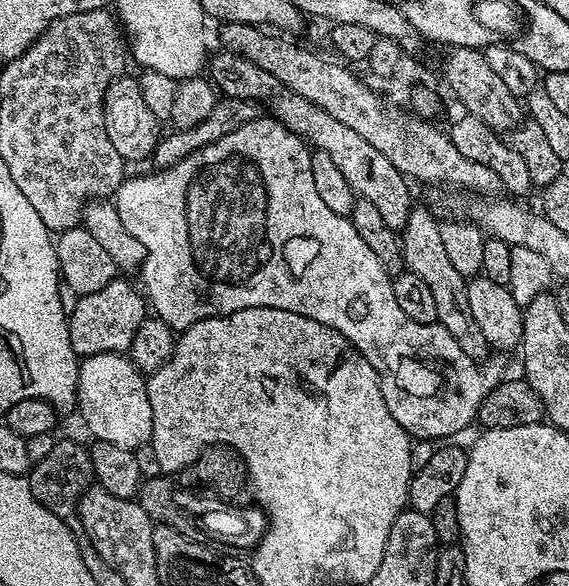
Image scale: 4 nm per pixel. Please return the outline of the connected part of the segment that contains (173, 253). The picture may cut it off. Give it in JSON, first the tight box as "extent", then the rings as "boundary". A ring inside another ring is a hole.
{"extent":[113,117,489,441],"boundary":[[[260,117],[241,125],[241,129],[233,129],[225,137],[221,137],[212,143],[206,143],[201,149],[189,153],[181,161],[177,161],[171,167],[152,170],[152,175],[135,175],[124,178],[123,184],[115,190],[113,202],[117,213],[121,217],[125,229],[143,246],[143,275],[142,288],[145,290],[145,298],[153,312],[154,318],[165,321],[171,330],[182,333],[192,327],[197,321],[205,321],[213,317],[221,317],[229,313],[237,313],[241,309],[257,309],[268,307],[269,309],[285,309],[289,313],[301,313],[301,317],[309,317],[313,321],[321,321],[321,325],[329,325],[341,333],[357,350],[369,365],[377,373],[381,381],[381,393],[385,397],[385,405],[389,405],[389,413],[397,420],[397,425],[405,429],[412,440],[447,441],[450,435],[463,431],[472,422],[476,422],[481,401],[489,390],[489,382],[483,376],[483,371],[476,360],[471,359],[457,341],[453,341],[449,329],[441,324],[418,323],[413,317],[408,317],[397,305],[397,297],[393,297],[393,279],[387,274],[387,270],[377,261],[373,249],[361,241],[357,229],[353,229],[350,218],[346,215],[333,213],[328,209],[325,201],[317,194],[313,186],[313,169],[311,168],[311,151],[308,144],[304,143],[298,135],[293,134],[289,128],[283,126],[274,117]]]}

